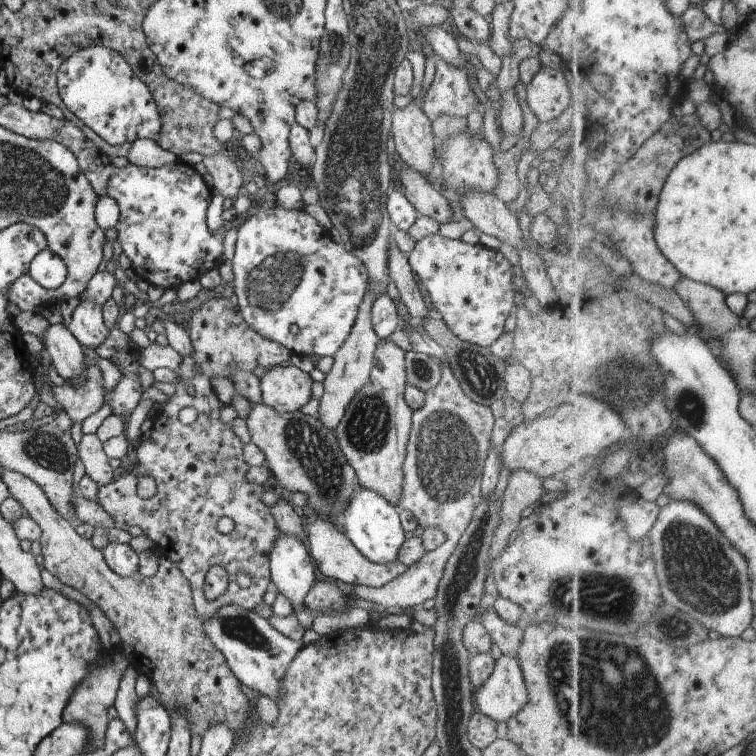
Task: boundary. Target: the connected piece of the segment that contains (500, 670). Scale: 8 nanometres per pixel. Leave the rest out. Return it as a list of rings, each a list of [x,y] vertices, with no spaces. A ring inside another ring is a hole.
[[[511,655],[494,661],[487,682],[473,690],[472,702],[474,710],[496,723],[506,723],[525,706],[527,690],[520,666]]]

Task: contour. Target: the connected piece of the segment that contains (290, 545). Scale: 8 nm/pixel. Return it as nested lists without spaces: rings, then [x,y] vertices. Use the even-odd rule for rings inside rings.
[[[279,533],[269,556],[270,581],[291,604],[293,614],[305,608],[305,596],[315,580],[315,566],[301,540]]]

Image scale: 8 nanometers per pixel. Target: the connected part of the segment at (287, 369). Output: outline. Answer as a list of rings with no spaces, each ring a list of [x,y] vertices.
[[[277,365],[258,378],[261,403],[278,413],[300,411],[311,399],[312,380],[295,366]]]

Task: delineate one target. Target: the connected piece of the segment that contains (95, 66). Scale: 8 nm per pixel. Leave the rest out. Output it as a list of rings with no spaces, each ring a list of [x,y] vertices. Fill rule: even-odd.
[[[90,46],[71,54],[56,72],[58,94],[67,110],[107,144],[131,144],[139,138],[159,138],[158,107],[147,86],[131,72],[129,64],[116,51]]]

